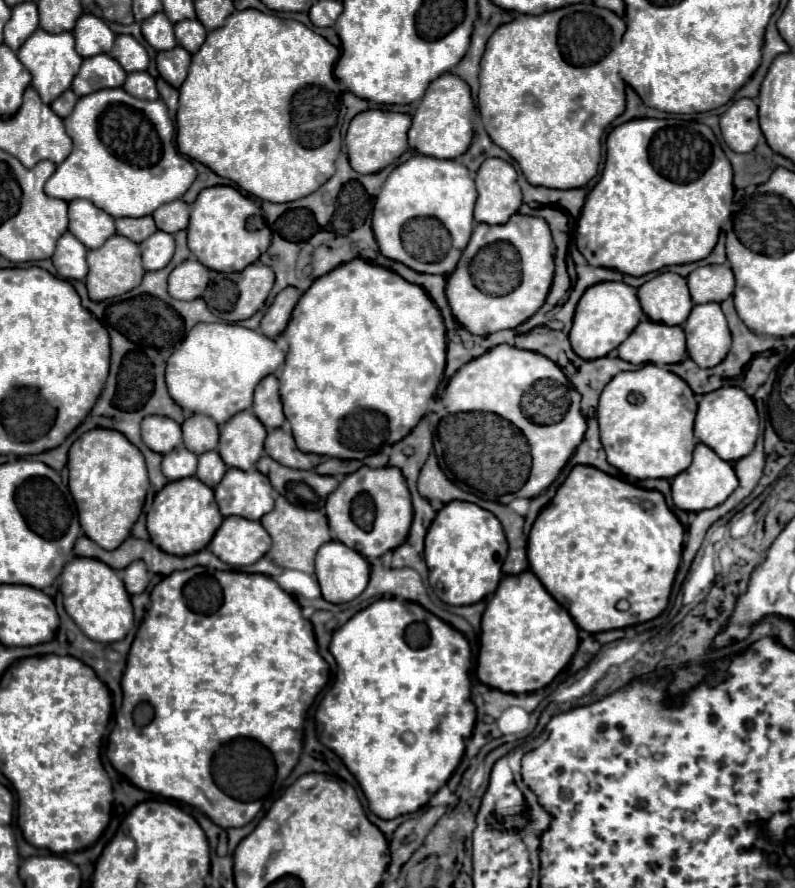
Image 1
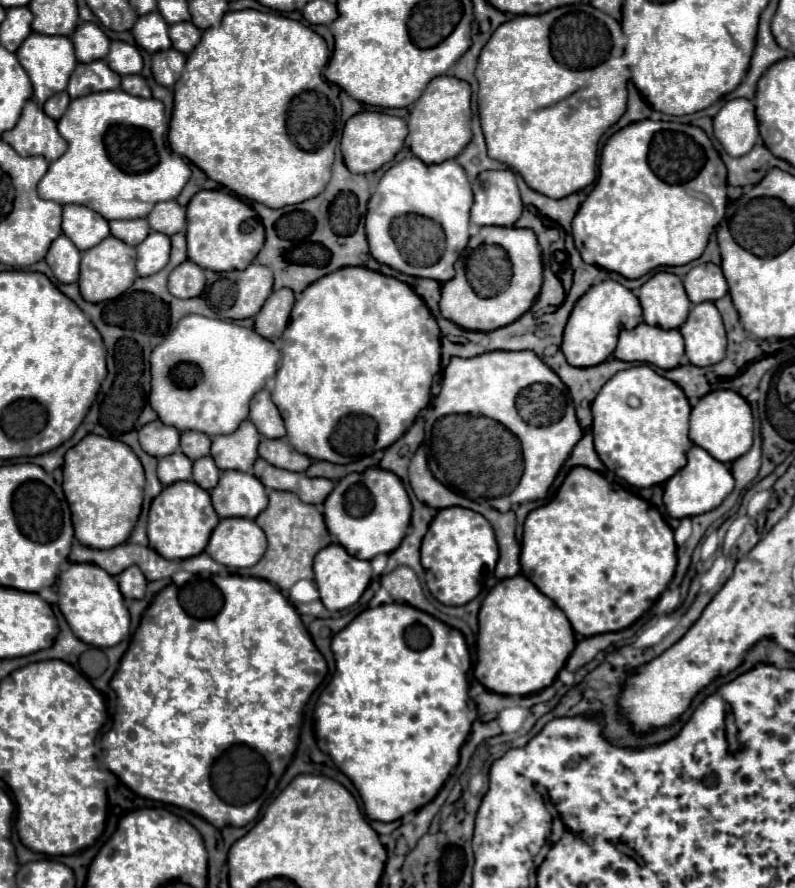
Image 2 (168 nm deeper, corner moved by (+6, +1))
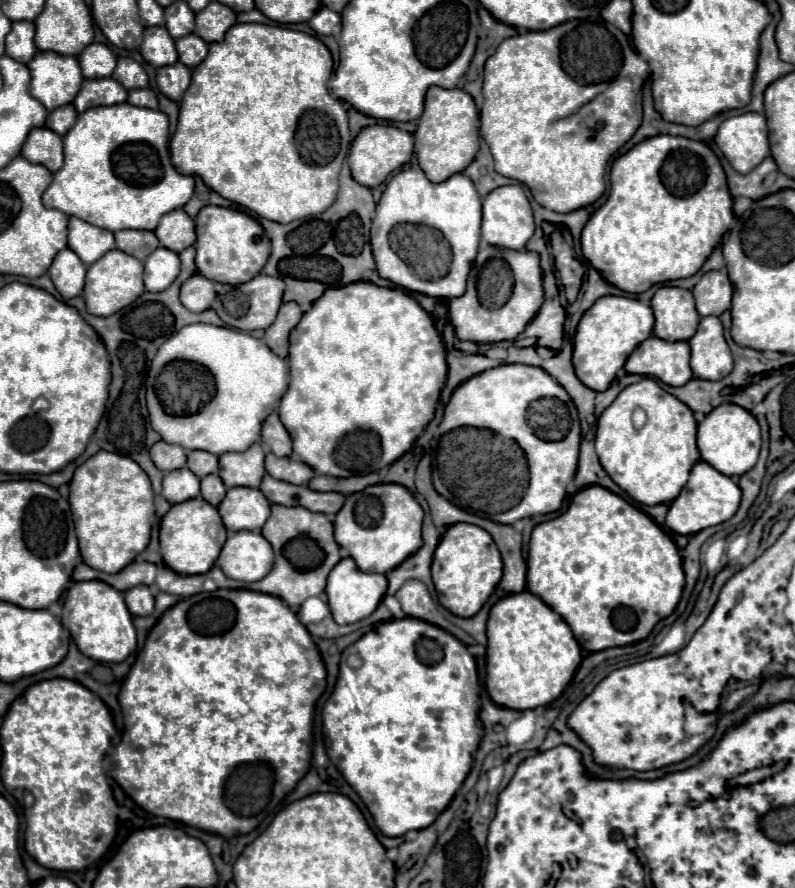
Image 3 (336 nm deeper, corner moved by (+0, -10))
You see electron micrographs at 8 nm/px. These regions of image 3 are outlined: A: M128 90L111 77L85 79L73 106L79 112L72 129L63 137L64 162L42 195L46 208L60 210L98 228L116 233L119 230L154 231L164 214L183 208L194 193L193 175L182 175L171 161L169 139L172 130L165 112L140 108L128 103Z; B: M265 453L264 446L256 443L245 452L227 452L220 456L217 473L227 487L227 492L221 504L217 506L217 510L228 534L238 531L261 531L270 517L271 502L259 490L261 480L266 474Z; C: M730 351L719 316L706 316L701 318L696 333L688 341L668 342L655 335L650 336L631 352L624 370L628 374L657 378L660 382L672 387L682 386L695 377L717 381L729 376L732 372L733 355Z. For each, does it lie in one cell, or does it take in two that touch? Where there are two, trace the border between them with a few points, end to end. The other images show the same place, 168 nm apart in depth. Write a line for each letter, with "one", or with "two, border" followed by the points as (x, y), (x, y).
A: two, border (127, 101), (111, 105), (98, 105), (79, 113)
B: two, border (227, 489), (232, 486), (256, 487), (258, 489)
C: two, border (687, 341), (690, 349), (689, 366), (694, 377)

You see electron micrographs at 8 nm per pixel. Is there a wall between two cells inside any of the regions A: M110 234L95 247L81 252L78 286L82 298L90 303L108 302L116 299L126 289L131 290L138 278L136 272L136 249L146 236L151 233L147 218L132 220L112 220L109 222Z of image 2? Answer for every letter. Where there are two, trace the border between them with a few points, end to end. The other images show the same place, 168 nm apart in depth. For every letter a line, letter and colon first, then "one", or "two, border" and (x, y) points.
A: two, border (111, 235), (123, 241), (134, 247)

